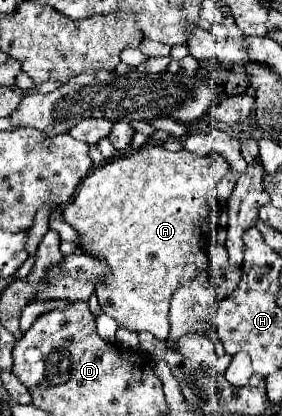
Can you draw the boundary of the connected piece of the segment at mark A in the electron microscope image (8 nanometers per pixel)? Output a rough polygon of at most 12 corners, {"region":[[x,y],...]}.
{"region":[[142,146],[64,220],[120,328],[166,340],[209,264],[230,164]]}

